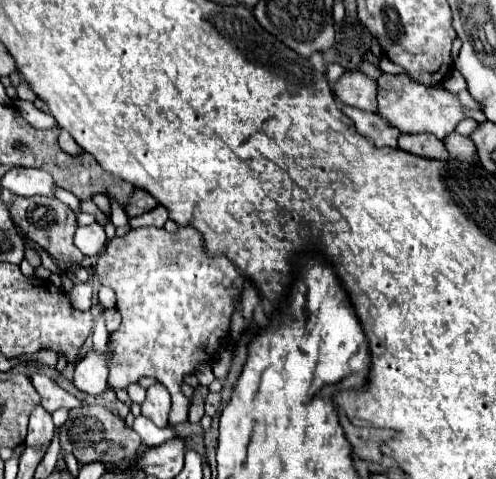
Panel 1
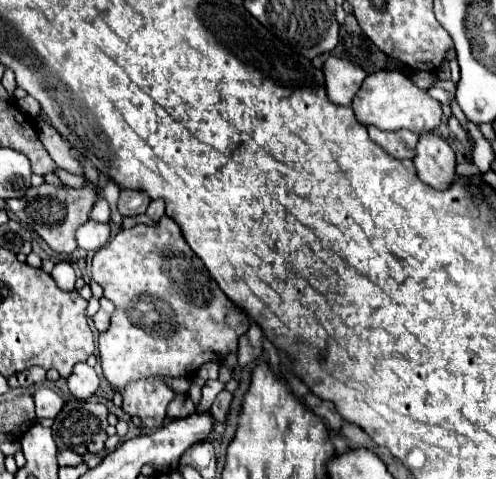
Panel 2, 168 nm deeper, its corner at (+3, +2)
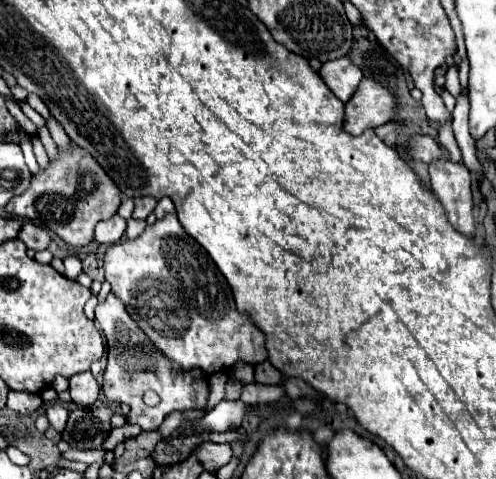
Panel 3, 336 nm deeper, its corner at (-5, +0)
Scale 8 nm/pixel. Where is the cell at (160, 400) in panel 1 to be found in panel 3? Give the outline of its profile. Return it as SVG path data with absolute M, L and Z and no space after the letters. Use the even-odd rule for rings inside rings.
M108 293L108 297L96 305L96 321L100 323L100 329L104 331L108 343L108 365L104 371L102 391L110 401L130 405L128 423L136 423L144 431L154 431L172 411L188 411L188 409L204 411L206 399L210 395L208 375L202 369L184 371L180 365L166 359L158 351L158 347L152 341L148 341L148 335L128 315L124 303L114 293ZM146 389L152 389L160 395L160 405L148 407L142 401Z

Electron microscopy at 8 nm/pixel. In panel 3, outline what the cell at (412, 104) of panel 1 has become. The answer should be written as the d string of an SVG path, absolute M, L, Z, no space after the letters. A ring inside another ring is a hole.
M362 79L356 93L344 105L342 129L360 135L366 129L376 129L390 121L396 109L396 99L376 81Z

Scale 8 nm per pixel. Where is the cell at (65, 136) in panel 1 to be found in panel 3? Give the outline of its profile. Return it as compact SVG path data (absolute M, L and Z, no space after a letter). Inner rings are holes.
M130 218L127 220L127 227L125 234L129 239L135 239L138 237L147 227L147 222L145 220L137 220Z

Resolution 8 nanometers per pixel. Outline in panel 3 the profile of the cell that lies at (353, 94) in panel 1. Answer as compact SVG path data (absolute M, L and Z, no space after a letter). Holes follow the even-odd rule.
M348 57L334 59L334 61L326 61L326 63L320 67L318 75L322 77L322 81L328 85L328 89L330 89L342 103L346 103L346 101L354 95L360 79L364 77L362 71L360 71Z

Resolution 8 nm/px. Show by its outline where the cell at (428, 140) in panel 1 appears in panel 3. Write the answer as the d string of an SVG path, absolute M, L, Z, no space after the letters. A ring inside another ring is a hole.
M440 159L430 163L430 181L432 191L442 203L450 225L468 235L476 237L476 223L472 217L472 193L470 193L470 173L464 163L452 163Z

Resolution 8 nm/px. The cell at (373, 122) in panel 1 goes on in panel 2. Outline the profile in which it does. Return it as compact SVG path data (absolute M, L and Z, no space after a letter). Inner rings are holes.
M366 127L370 133L370 139L380 145L388 155L396 157L396 159L412 159L412 151L414 145L418 141L416 133L410 131L380 131L376 127Z

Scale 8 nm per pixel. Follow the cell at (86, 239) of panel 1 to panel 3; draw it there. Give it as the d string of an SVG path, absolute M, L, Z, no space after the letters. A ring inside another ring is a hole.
M114 215L96 225L96 241L104 243L104 245L118 243L122 239L124 231L126 231L126 219L122 219L120 215Z

